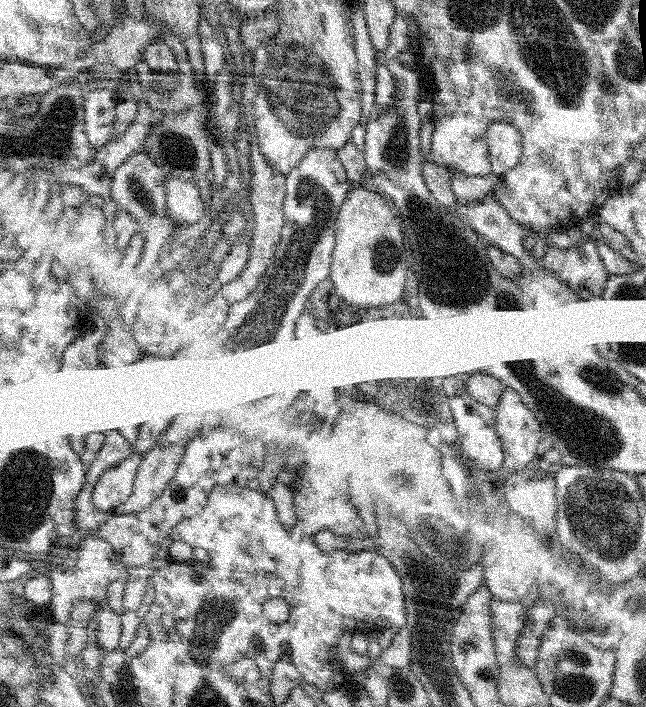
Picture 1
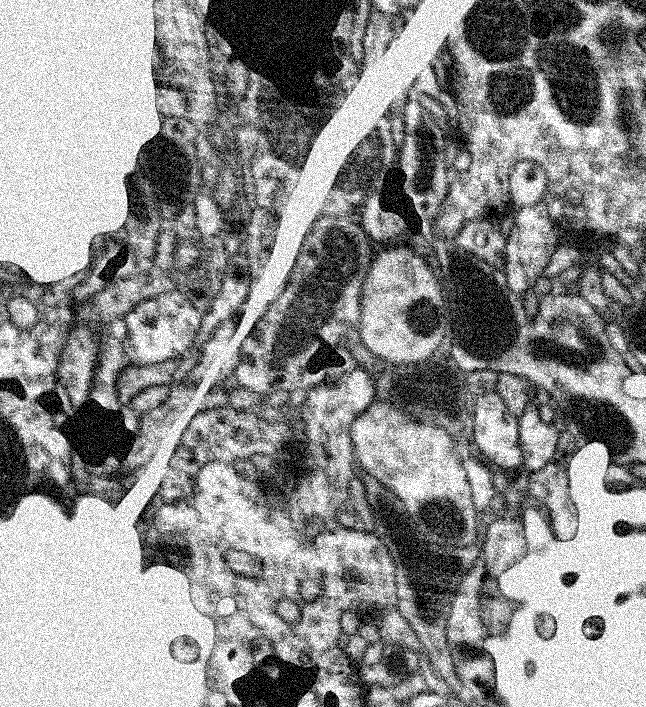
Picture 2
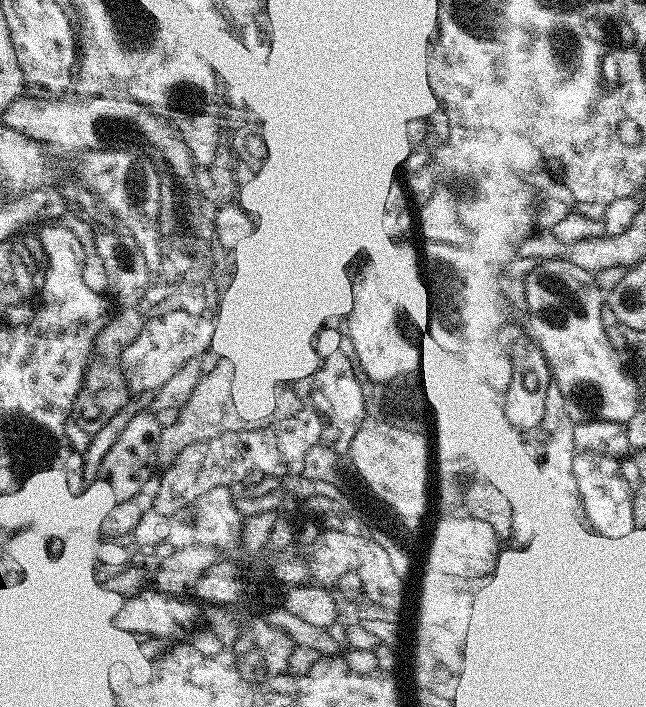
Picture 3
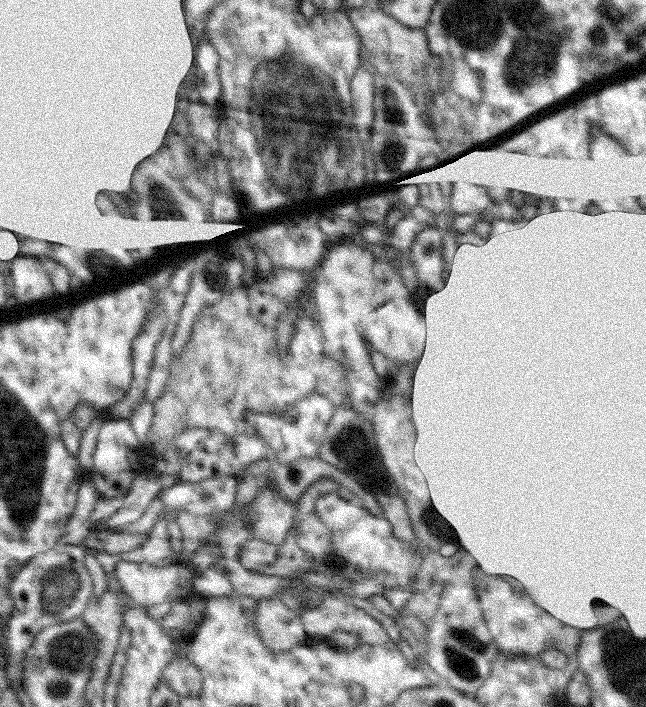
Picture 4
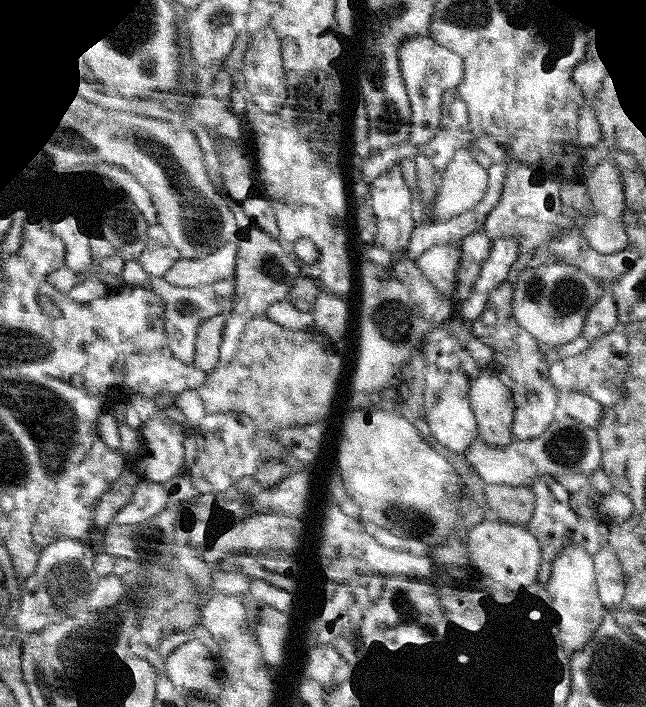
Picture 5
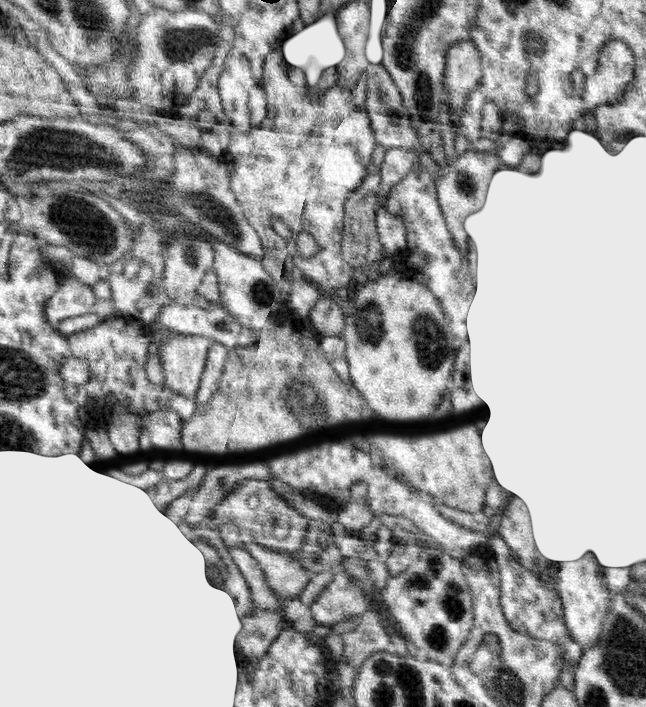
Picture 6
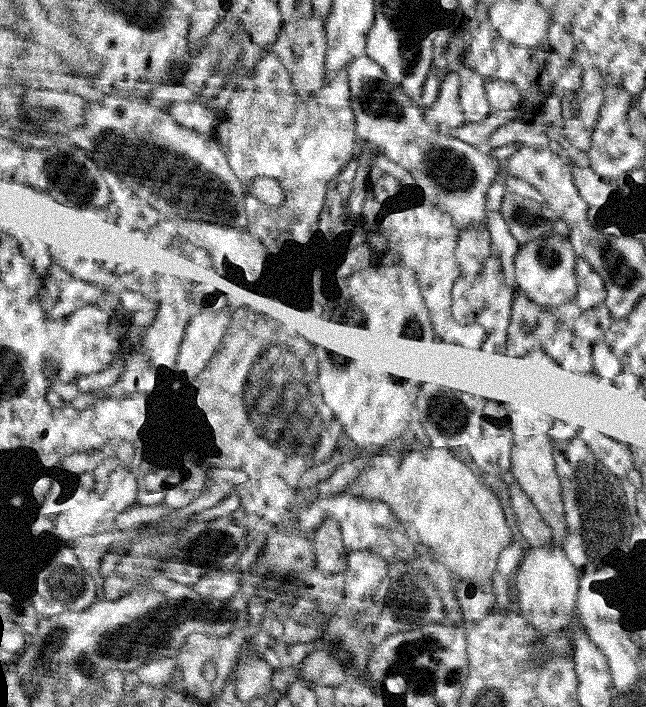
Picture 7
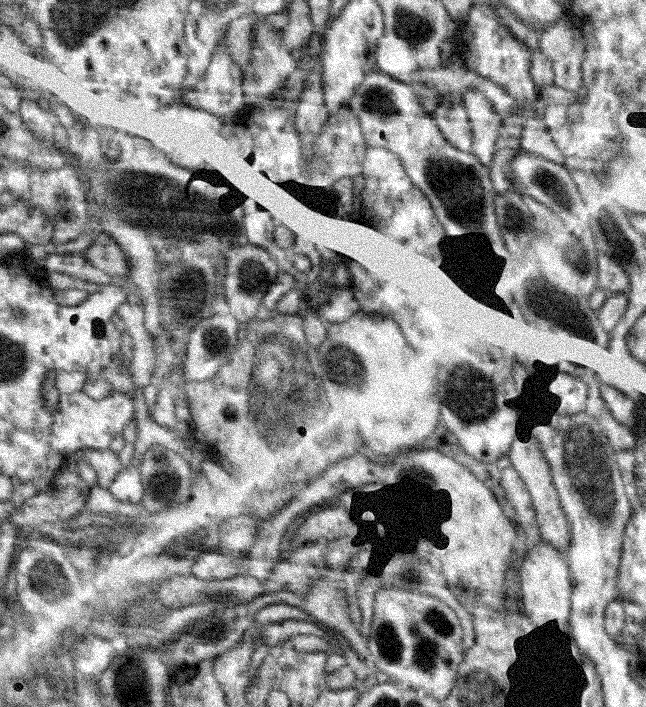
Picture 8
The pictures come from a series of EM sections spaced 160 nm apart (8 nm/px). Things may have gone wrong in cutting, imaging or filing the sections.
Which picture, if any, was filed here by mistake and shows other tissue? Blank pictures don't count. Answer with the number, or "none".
none

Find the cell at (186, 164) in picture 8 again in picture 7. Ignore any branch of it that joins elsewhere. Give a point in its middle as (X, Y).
(194, 116)

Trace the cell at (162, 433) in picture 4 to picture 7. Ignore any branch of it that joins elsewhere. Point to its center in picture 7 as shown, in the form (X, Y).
(261, 405)

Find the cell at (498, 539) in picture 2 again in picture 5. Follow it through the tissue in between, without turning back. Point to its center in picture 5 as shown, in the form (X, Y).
(507, 553)

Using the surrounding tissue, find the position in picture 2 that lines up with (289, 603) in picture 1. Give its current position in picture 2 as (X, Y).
(295, 597)

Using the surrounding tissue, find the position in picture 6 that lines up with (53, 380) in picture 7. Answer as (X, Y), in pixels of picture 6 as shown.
(76, 383)

